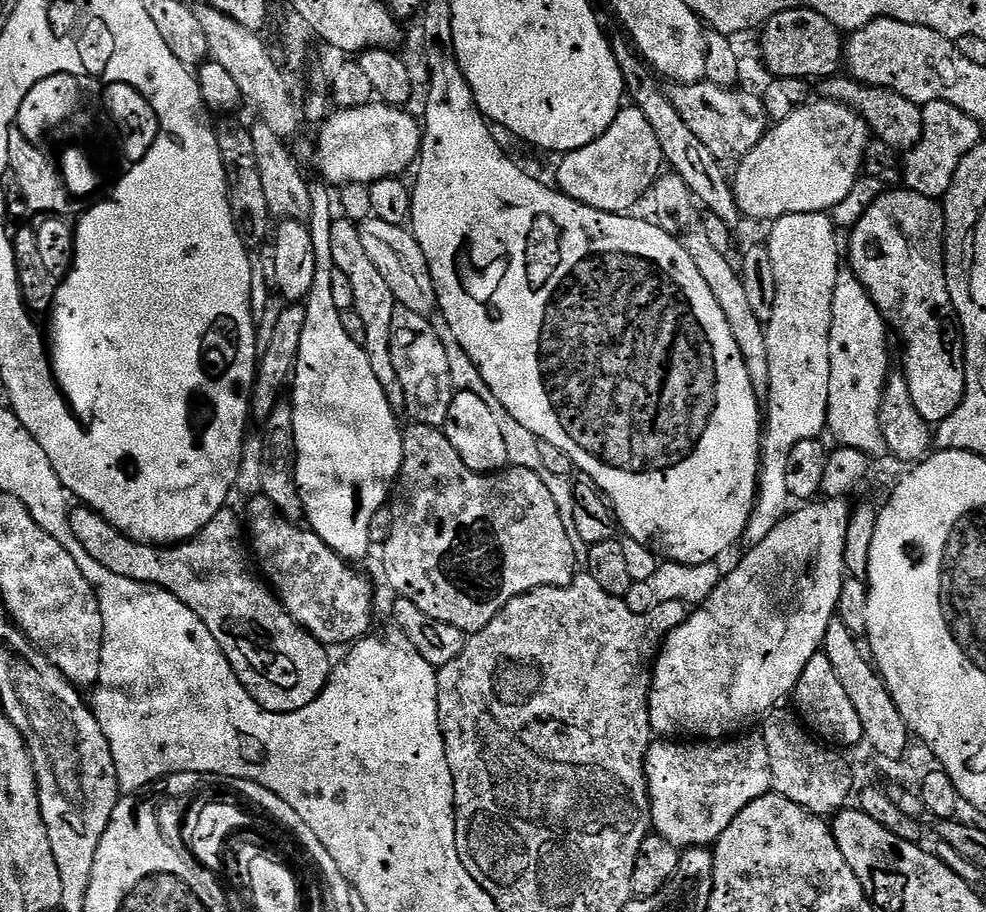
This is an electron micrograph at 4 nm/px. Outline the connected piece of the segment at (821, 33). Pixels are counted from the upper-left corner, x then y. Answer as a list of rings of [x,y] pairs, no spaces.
[[[787,8],[774,14],[762,25],[760,52],[773,77],[811,81],[812,76],[831,78],[837,75],[846,56],[846,40],[839,28],[822,14],[809,8]]]

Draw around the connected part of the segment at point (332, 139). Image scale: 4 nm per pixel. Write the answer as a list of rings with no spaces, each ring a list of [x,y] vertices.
[[[373,102],[357,108],[333,111],[316,136],[316,168],[329,186],[367,184],[391,176],[400,178],[417,163],[422,124],[400,106]]]

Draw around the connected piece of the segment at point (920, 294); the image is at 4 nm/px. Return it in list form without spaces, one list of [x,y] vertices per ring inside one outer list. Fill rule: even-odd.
[[[899,190],[900,192],[884,192],[864,213],[860,216],[860,221],[852,228],[852,237],[848,240],[848,248],[846,244],[846,260],[850,263],[850,271],[857,276],[862,282],[862,286],[866,286],[866,290],[870,294],[870,298],[874,302],[874,306],[878,306],[878,310],[884,315],[885,321],[889,325],[894,326],[900,331],[900,340],[904,343],[904,365],[902,371],[906,382],[910,386],[910,398],[914,398],[914,406],[918,410],[918,414],[922,414],[922,418],[929,426],[935,426],[943,422],[946,418],[950,418],[950,414],[954,414],[954,410],[958,410],[958,406],[964,397],[964,342],[962,333],[957,324],[956,311],[952,309],[952,299],[948,293],[946,286],[946,270],[944,269],[944,210],[943,207],[933,197],[923,196],[917,192],[907,190]]]

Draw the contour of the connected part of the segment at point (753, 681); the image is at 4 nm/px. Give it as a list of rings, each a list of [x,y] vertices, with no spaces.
[[[827,498],[817,499],[815,502],[805,503],[797,510],[789,511],[788,515],[758,542],[758,546],[747,549],[744,557],[733,566],[732,569],[725,571],[720,577],[718,586],[703,604],[699,605],[689,615],[687,620],[682,622],[682,626],[677,628],[664,639],[660,649],[660,655],[656,657],[656,663],[652,670],[652,693],[648,699],[648,709],[650,710],[650,726],[653,733],[660,738],[672,738],[677,734],[679,728],[685,728],[688,732],[693,732],[693,737],[703,738],[708,742],[720,742],[725,738],[732,738],[741,731],[747,720],[752,720],[755,716],[764,718],[777,707],[779,700],[784,700],[793,695],[796,690],[798,678],[802,678],[802,670],[806,670],[806,662],[814,658],[821,651],[824,639],[826,638],[826,626],[837,615],[839,606],[839,594],[842,592],[843,582],[846,577],[844,571],[844,551],[846,550],[846,526],[850,515],[850,504],[847,499],[829,500]]]

